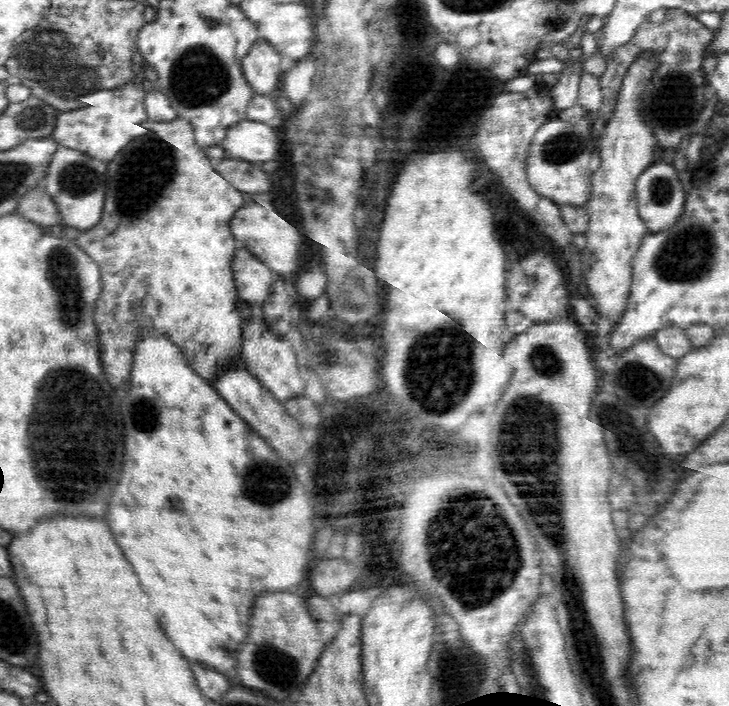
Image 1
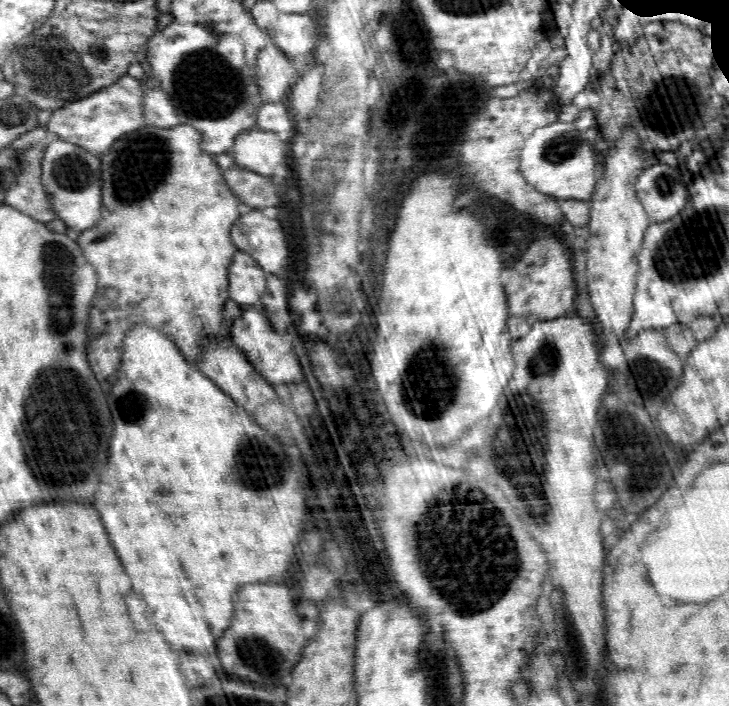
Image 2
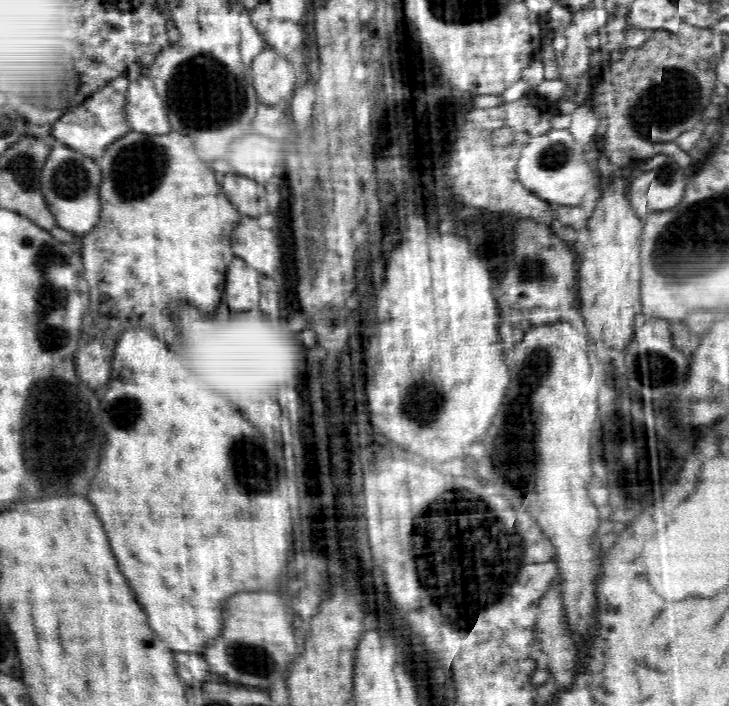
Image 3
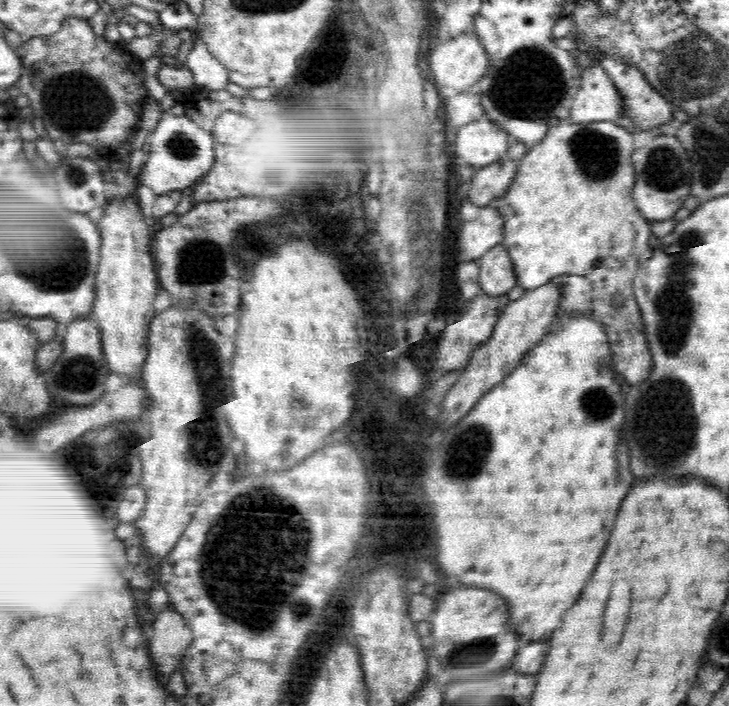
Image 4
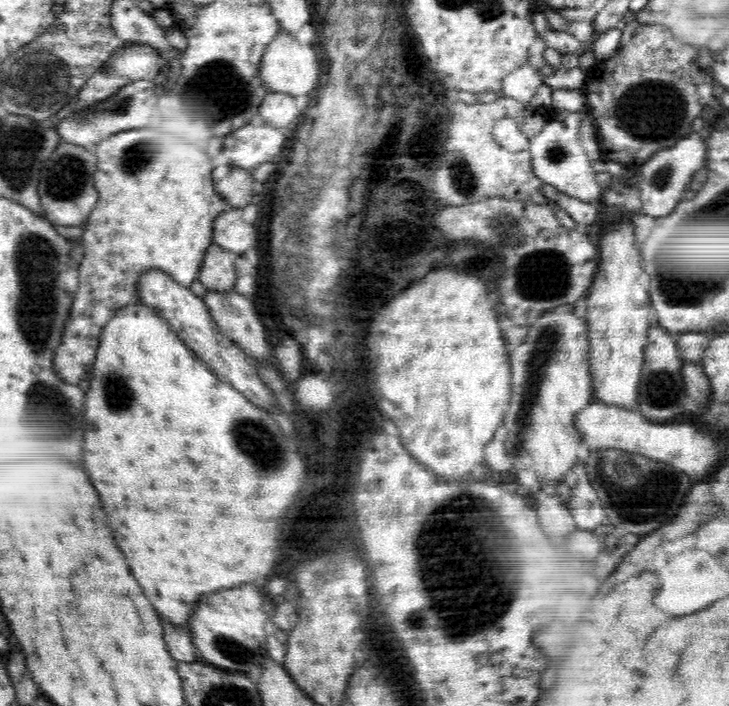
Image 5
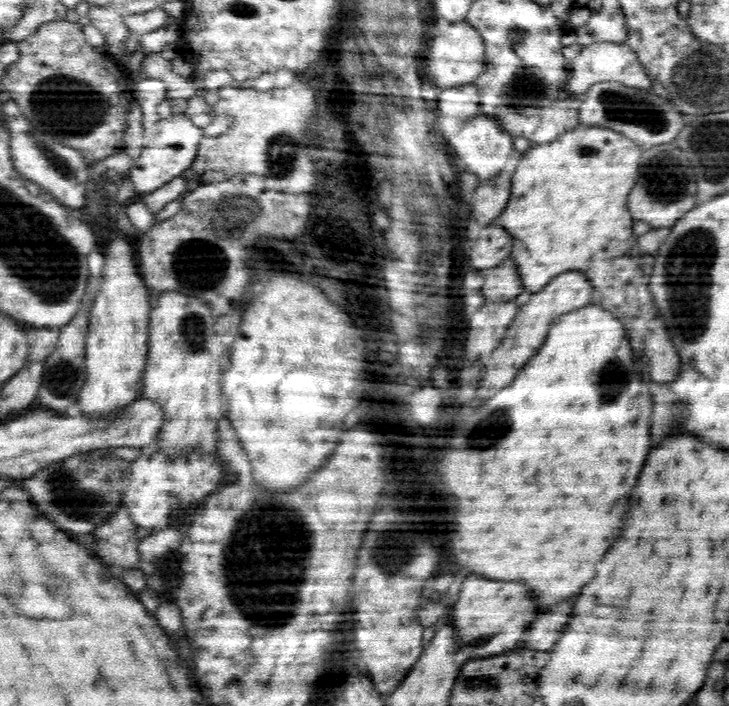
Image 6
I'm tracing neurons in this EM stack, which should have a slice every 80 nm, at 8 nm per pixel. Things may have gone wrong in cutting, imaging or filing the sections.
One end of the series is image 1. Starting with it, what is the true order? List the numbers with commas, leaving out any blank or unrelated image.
1, 2, 3, 4, 5, 6

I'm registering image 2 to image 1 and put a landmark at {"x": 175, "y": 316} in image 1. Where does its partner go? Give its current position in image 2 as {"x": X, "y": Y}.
{"x": 172, "y": 315}

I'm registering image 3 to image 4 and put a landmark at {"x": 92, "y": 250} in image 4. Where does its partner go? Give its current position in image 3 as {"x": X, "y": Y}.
{"x": 646, "y": 245}

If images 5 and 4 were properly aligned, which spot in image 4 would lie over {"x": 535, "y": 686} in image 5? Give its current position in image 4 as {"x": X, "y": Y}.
{"x": 187, "y": 683}

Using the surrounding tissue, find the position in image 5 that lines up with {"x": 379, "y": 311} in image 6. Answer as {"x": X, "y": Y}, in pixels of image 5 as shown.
{"x": 345, "y": 305}

